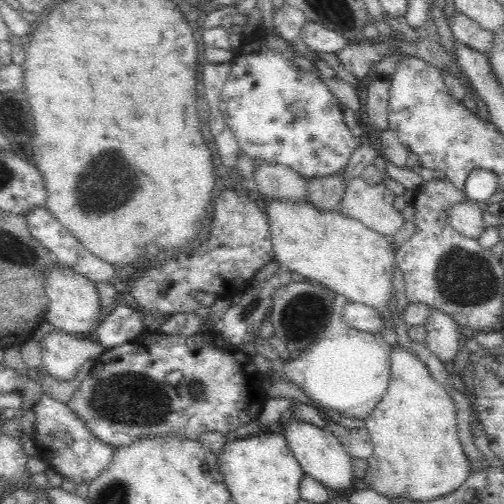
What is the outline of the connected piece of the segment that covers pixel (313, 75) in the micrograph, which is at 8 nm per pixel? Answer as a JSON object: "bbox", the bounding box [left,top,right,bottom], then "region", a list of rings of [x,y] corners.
{"bbox":[219,26,359,179],"region":[[[265,26],[256,28],[252,34],[243,34],[242,46],[234,53],[219,107],[226,129],[235,136],[239,150],[255,161],[286,165],[307,179],[344,170],[359,143],[344,122],[338,99],[322,83],[322,74],[314,64],[301,53],[296,53],[290,41],[270,33]]]}

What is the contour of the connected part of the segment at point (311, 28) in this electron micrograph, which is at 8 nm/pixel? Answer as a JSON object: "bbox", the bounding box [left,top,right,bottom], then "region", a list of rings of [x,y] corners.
{"bbox":[301,20,350,54],"region":[[[306,20],[301,35],[304,45],[315,52],[337,54],[342,51],[342,48],[346,48],[350,44],[350,41],[346,41],[346,38],[340,36],[337,30],[330,30],[317,22],[310,22],[309,20]]]}

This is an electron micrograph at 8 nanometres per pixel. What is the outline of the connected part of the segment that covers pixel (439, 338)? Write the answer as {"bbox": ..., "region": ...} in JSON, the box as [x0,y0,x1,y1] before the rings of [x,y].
{"bbox":[424,308,460,364],"region":[[[430,308],[430,315],[424,324],[426,327],[425,342],[430,352],[437,356],[442,364],[448,364],[454,360],[460,348],[459,326],[446,313]]]}

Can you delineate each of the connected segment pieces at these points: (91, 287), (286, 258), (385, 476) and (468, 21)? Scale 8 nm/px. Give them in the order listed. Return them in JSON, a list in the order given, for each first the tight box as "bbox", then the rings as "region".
[{"bbox":[45,262,105,335],"region":[[[56,262],[47,273],[45,291],[49,298],[45,321],[53,328],[61,328],[70,334],[80,332],[86,335],[101,324],[105,311],[101,309],[97,288],[90,279],[86,279],[82,274],[68,267],[62,267]]]},{"bbox":[258,197,398,319],"region":[[[263,197],[258,200],[265,208],[275,260],[281,268],[322,284],[334,295],[343,294],[347,302],[370,306],[385,319],[385,309],[395,293],[392,278],[398,268],[390,237],[342,214],[339,209],[318,210],[308,200],[278,202]]]},{"bbox":[361,344,471,501],"region":[[[398,344],[394,345],[391,347],[388,365],[391,368],[388,390],[372,412],[364,418],[364,426],[369,432],[373,450],[372,456],[367,458],[368,470],[361,480],[366,487],[388,498],[400,496],[427,501],[444,496],[464,484],[471,471],[458,438],[455,402],[446,388],[430,375],[428,367],[413,351]]]},{"bbox":[449,10,494,55],"region":[[[459,10],[453,14],[449,27],[456,41],[474,49],[474,51],[486,55],[486,52],[490,51],[493,46],[494,35]]]}]

